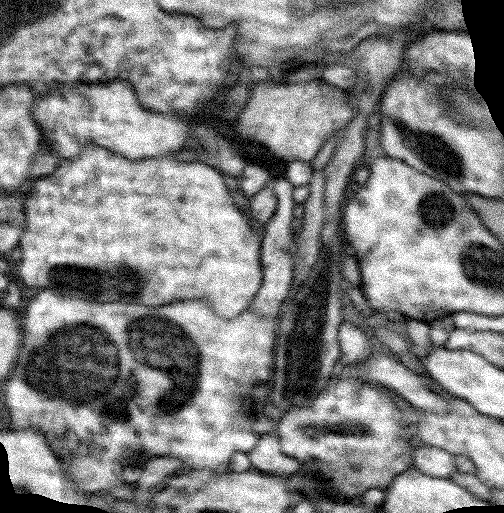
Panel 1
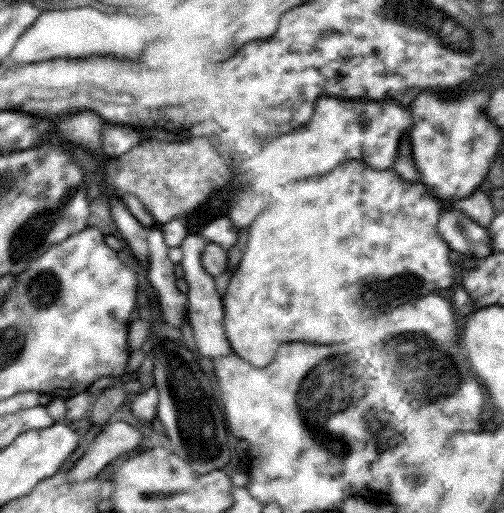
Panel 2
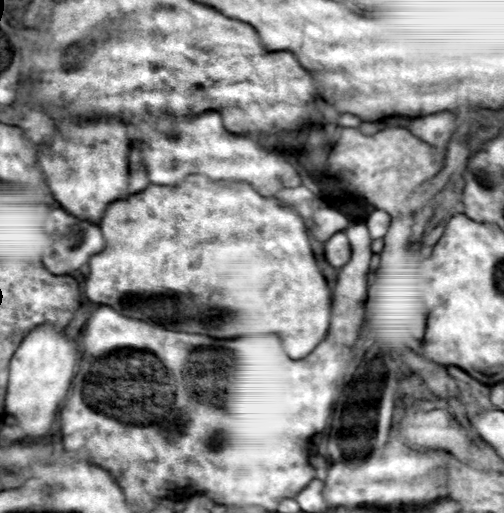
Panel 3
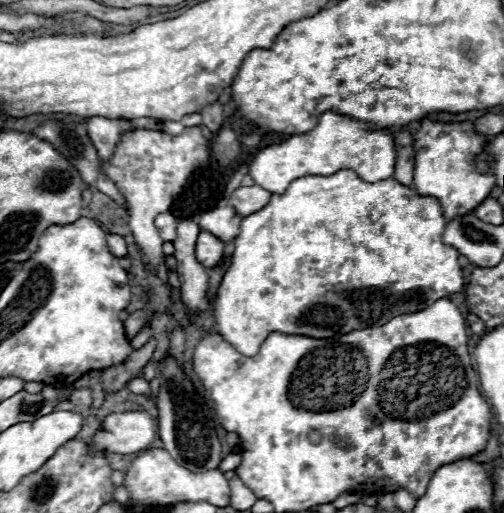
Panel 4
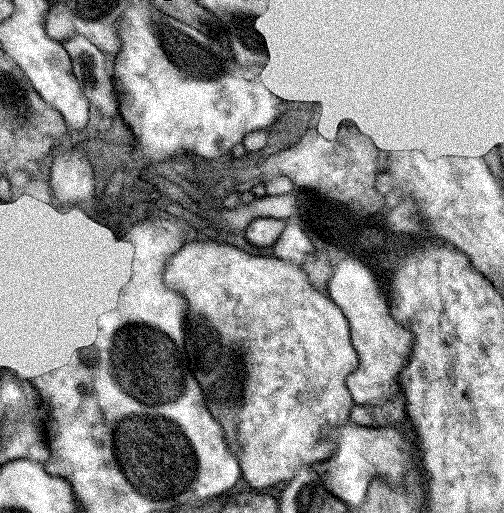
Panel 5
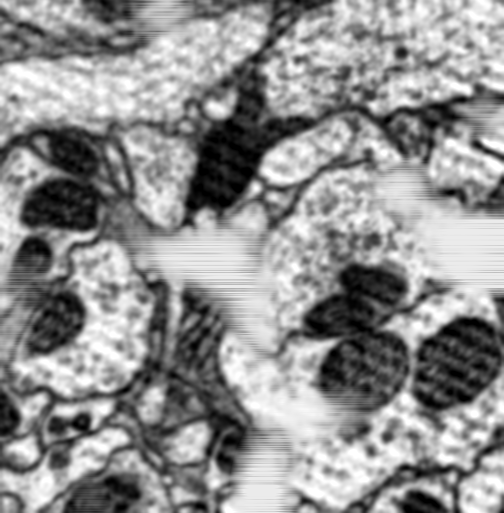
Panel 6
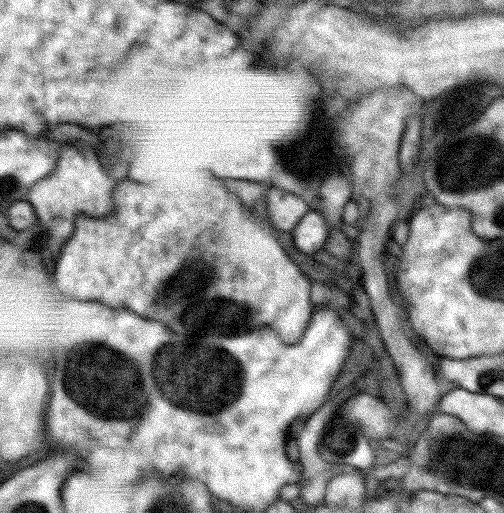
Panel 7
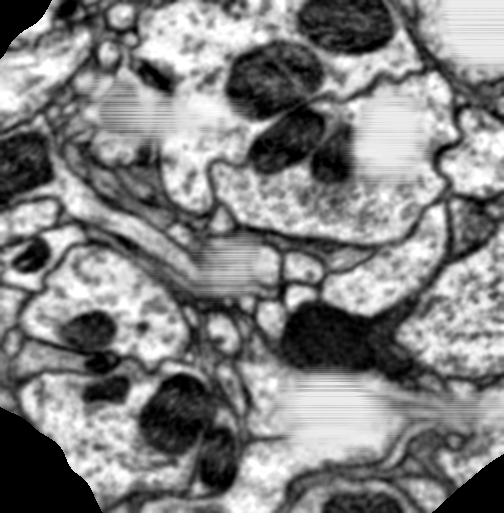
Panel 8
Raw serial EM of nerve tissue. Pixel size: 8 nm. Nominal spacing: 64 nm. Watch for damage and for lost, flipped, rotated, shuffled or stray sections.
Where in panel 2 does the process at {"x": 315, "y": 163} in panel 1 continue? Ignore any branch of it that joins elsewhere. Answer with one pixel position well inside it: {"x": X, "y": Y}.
{"x": 133, "y": 205}

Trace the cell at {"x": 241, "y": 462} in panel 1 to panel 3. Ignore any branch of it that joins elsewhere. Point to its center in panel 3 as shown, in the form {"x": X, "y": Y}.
{"x": 288, "y": 508}

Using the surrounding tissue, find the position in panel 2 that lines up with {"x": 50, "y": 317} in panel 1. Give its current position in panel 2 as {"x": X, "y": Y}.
{"x": 427, "y": 322}

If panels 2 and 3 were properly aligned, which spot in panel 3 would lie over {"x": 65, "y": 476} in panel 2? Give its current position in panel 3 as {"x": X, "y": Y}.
{"x": 491, "y": 463}

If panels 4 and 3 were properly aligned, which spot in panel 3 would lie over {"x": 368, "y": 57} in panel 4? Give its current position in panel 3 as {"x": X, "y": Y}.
{"x": 173, "y": 61}

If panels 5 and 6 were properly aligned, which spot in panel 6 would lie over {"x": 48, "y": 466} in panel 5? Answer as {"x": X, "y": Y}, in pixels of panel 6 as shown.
{"x": 464, "y": 471}

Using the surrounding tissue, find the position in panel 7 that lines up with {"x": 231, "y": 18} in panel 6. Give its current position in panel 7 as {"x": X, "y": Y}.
{"x": 275, "y": 5}

